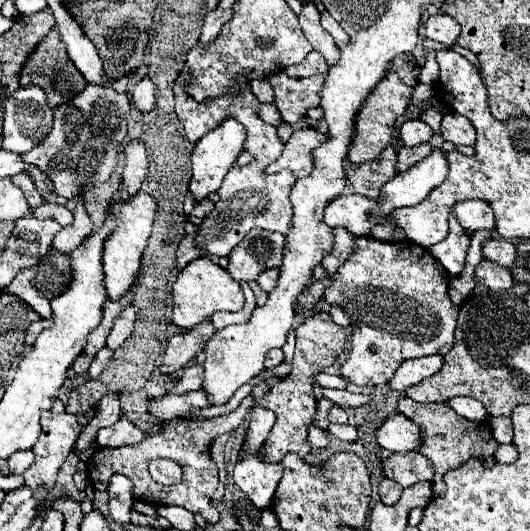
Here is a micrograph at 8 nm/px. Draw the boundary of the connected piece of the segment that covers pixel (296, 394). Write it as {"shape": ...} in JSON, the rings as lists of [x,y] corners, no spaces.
{"shape":[[[316,313],[306,317],[294,333],[296,333],[296,355],[292,361],[292,371],[288,377],[276,381],[266,395],[266,407],[276,413],[276,423],[264,443],[266,461],[282,461],[282,457],[288,453],[298,453],[302,457],[310,453],[308,429],[316,409],[316,397],[312,393],[312,377],[320,373],[324,367],[332,365],[346,345],[346,331],[334,325],[328,313]]]}

